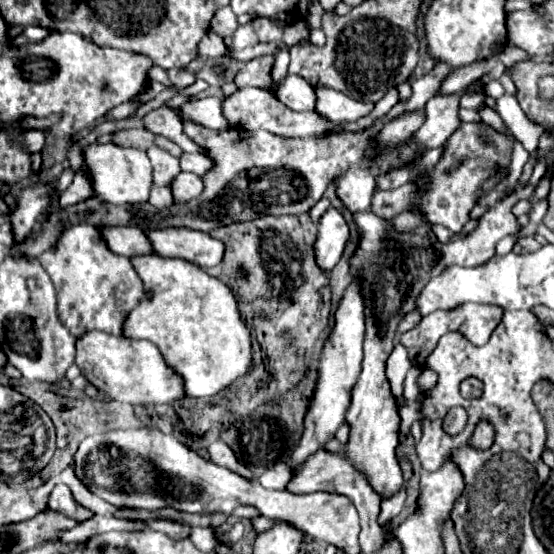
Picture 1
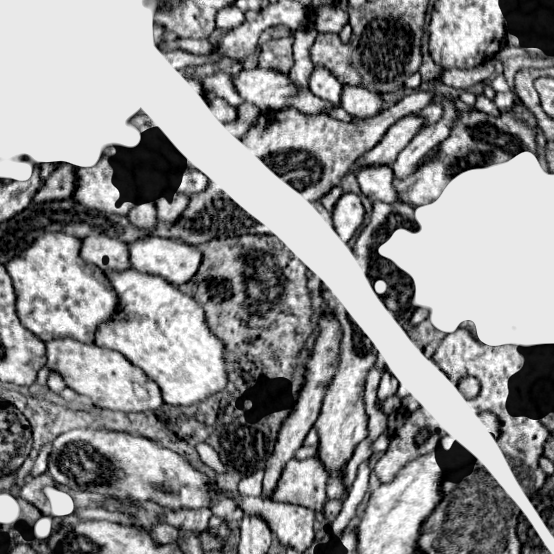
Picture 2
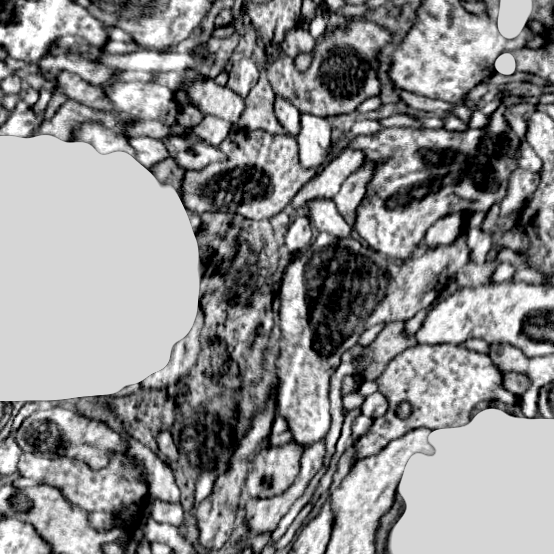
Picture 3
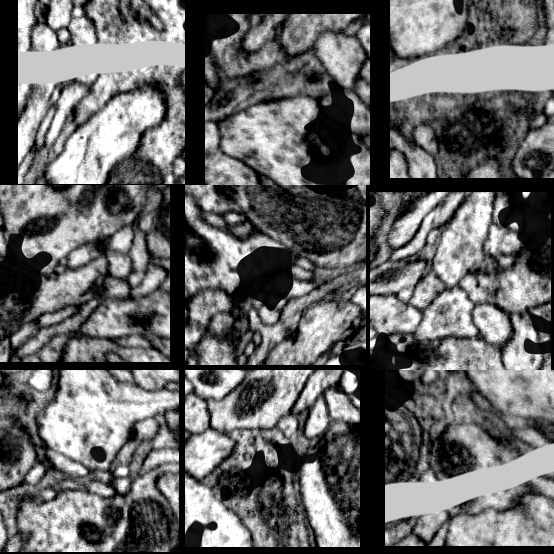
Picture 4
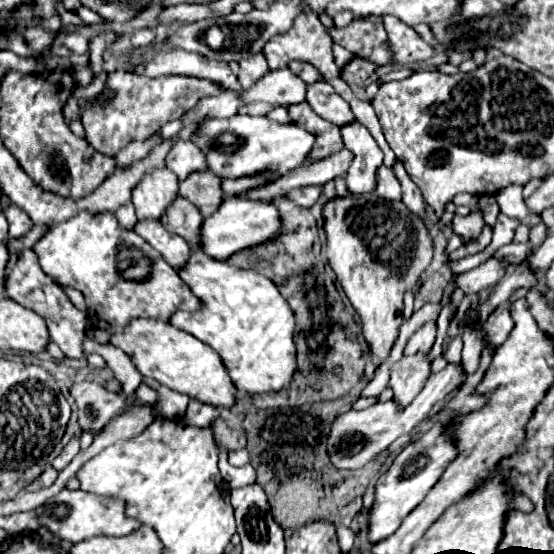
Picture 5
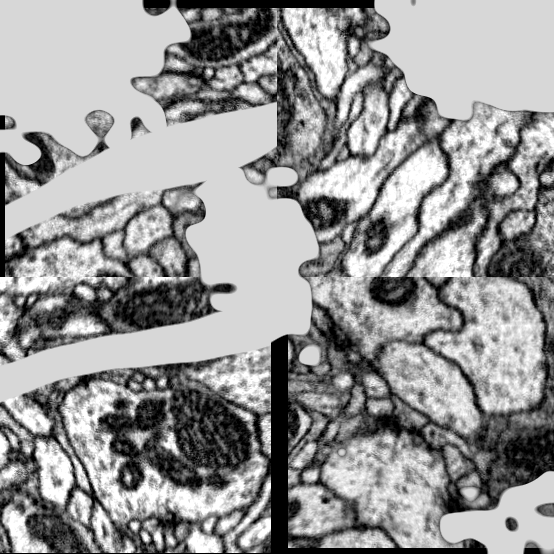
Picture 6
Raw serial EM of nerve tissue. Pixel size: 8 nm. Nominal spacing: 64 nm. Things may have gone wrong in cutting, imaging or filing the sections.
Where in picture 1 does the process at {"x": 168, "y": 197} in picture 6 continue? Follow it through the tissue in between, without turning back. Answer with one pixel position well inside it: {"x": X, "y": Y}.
{"x": 166, "y": 168}

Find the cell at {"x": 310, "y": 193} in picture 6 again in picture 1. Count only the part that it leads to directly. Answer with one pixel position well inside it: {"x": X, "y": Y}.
{"x": 327, "y": 472}

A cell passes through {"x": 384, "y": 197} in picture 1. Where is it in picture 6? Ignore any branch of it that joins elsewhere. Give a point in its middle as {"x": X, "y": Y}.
{"x": 183, "y": 456}

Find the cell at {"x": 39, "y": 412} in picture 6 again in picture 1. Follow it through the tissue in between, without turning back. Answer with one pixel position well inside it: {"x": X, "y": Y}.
{"x": 294, "y": 91}

